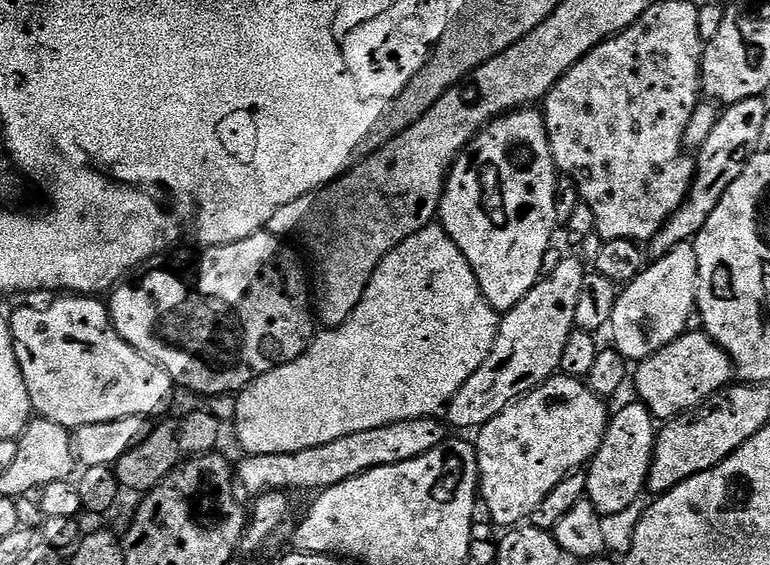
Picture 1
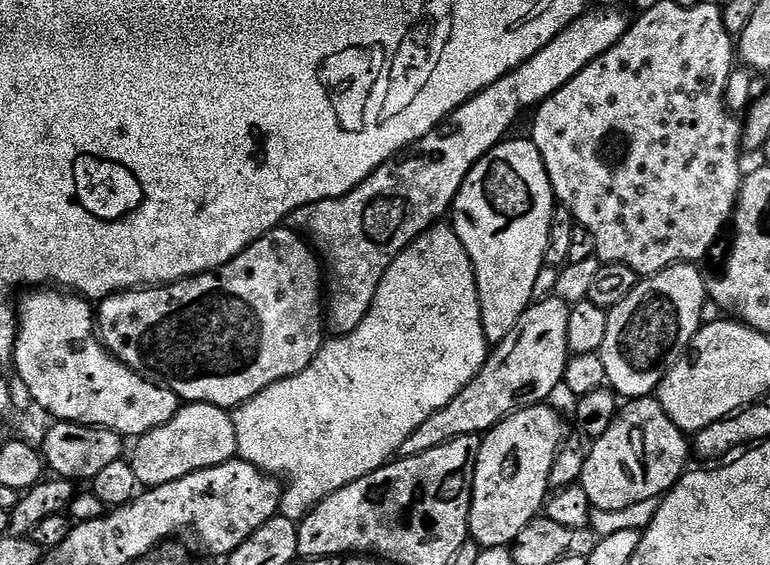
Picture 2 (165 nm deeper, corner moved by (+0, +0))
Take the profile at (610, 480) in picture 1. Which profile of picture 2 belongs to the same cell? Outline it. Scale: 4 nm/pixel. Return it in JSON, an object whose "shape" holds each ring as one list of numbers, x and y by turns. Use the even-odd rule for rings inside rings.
{"shape":[[641,396,627,401,602,438,591,441,584,458,580,484,595,510,626,510,634,502,663,497,684,475,690,456,690,440,662,410,659,400]]}

